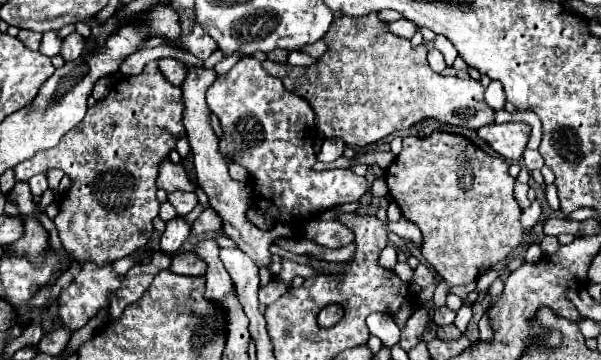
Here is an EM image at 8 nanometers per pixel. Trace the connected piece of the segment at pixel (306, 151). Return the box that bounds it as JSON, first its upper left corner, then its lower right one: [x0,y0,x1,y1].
[206,56,368,224]

